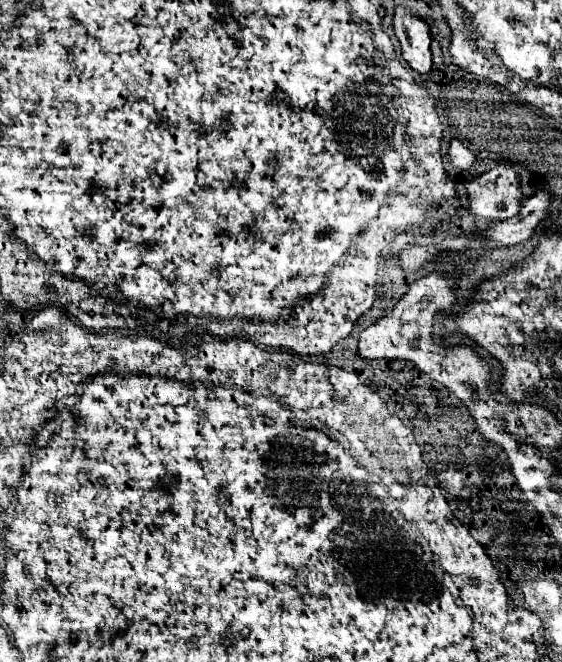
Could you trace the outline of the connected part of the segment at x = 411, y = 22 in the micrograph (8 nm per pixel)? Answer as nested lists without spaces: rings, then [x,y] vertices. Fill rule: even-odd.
[[[395,8],[393,20],[395,36],[401,42],[401,52],[405,62],[419,74],[429,76],[431,72],[431,52],[429,52],[429,26],[411,14],[409,8]]]

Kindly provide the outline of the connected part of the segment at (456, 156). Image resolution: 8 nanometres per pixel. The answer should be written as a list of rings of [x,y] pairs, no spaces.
[[[451,140],[451,146],[449,146],[449,162],[455,166],[455,168],[459,168],[459,170],[467,170],[467,168],[471,168],[473,164],[475,164],[475,154],[469,150],[469,148],[465,148],[465,144],[461,142],[461,140]]]

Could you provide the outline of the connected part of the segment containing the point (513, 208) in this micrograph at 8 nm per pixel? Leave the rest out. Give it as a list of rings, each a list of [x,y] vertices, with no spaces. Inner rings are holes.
[[[497,164],[479,178],[465,184],[467,206],[471,216],[485,220],[507,220],[517,214],[521,202],[519,176],[511,164]]]

